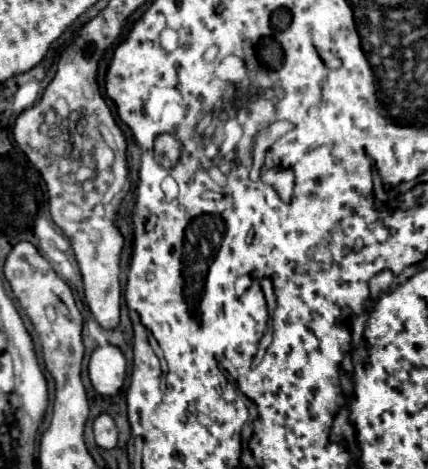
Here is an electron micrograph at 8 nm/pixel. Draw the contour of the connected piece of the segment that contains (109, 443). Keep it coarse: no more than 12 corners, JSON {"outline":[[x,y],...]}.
{"outline":[[108,413],[94,419],[96,443],[104,449],[116,445],[118,429]]}

